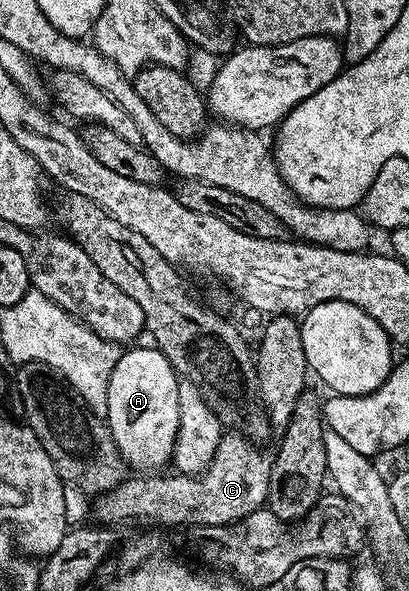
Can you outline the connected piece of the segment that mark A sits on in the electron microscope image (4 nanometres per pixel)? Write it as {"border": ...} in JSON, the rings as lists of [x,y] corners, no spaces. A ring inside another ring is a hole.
{"border":[[[156,347],[149,349],[129,349],[118,356],[113,363],[111,379],[107,387],[107,399],[103,406],[104,416],[117,444],[124,464],[133,471],[161,471],[173,459],[173,444],[179,431],[179,384],[178,374],[172,365]],[[143,441],[149,441],[149,453],[141,449]]]}

